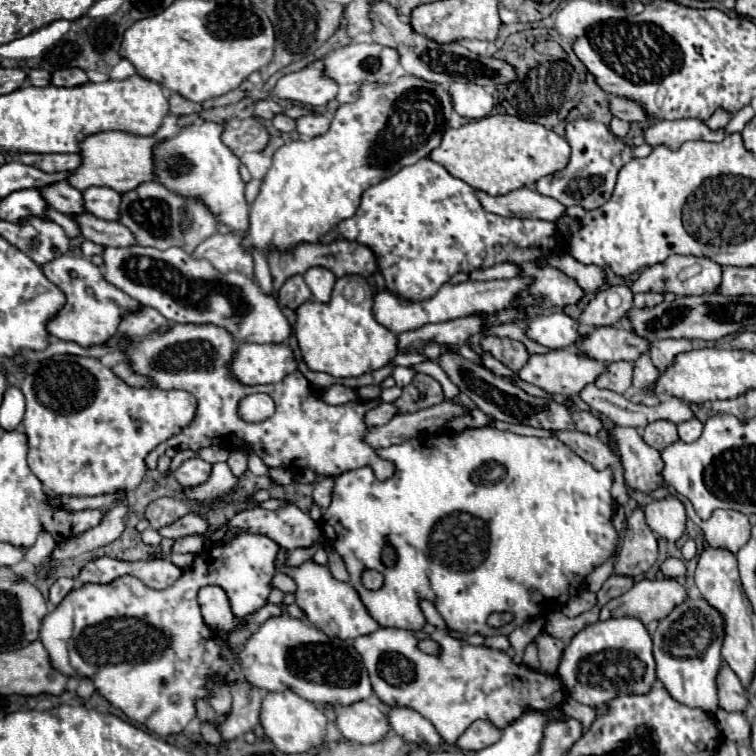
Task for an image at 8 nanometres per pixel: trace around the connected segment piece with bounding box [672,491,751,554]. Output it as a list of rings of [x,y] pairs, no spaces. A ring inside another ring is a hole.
[[[676,491],[672,493],[684,504],[687,517],[703,528],[705,540],[707,544],[713,544],[713,548],[725,548],[737,554],[749,542],[751,524],[745,514],[737,510],[715,510],[713,516],[703,522],[687,498]]]

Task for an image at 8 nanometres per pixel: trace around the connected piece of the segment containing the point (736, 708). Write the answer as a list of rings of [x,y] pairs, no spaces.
[[[723,664],[719,678],[717,678],[717,686],[719,686],[719,700],[721,700],[721,708],[727,712],[747,712],[749,700],[745,700],[745,688],[741,686],[739,678],[735,676],[735,672]]]

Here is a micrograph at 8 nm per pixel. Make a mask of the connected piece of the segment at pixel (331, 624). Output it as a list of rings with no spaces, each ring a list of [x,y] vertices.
[[[281,548],[277,556],[277,570],[287,572],[297,582],[297,592],[295,592],[297,606],[307,614],[309,622],[319,626],[329,638],[347,640],[373,634],[379,628],[379,624],[369,616],[369,612],[365,612],[365,606],[361,604],[361,598],[357,596],[355,588],[351,584],[335,580],[327,566],[319,566],[313,560],[309,560],[299,568],[287,568],[283,560],[285,560],[285,550]]]

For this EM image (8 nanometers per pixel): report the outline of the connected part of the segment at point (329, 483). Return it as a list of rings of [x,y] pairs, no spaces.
[[[321,478],[317,480],[315,484],[315,490],[313,490],[313,502],[321,508],[327,508],[331,504],[331,492],[333,492],[333,478]]]

